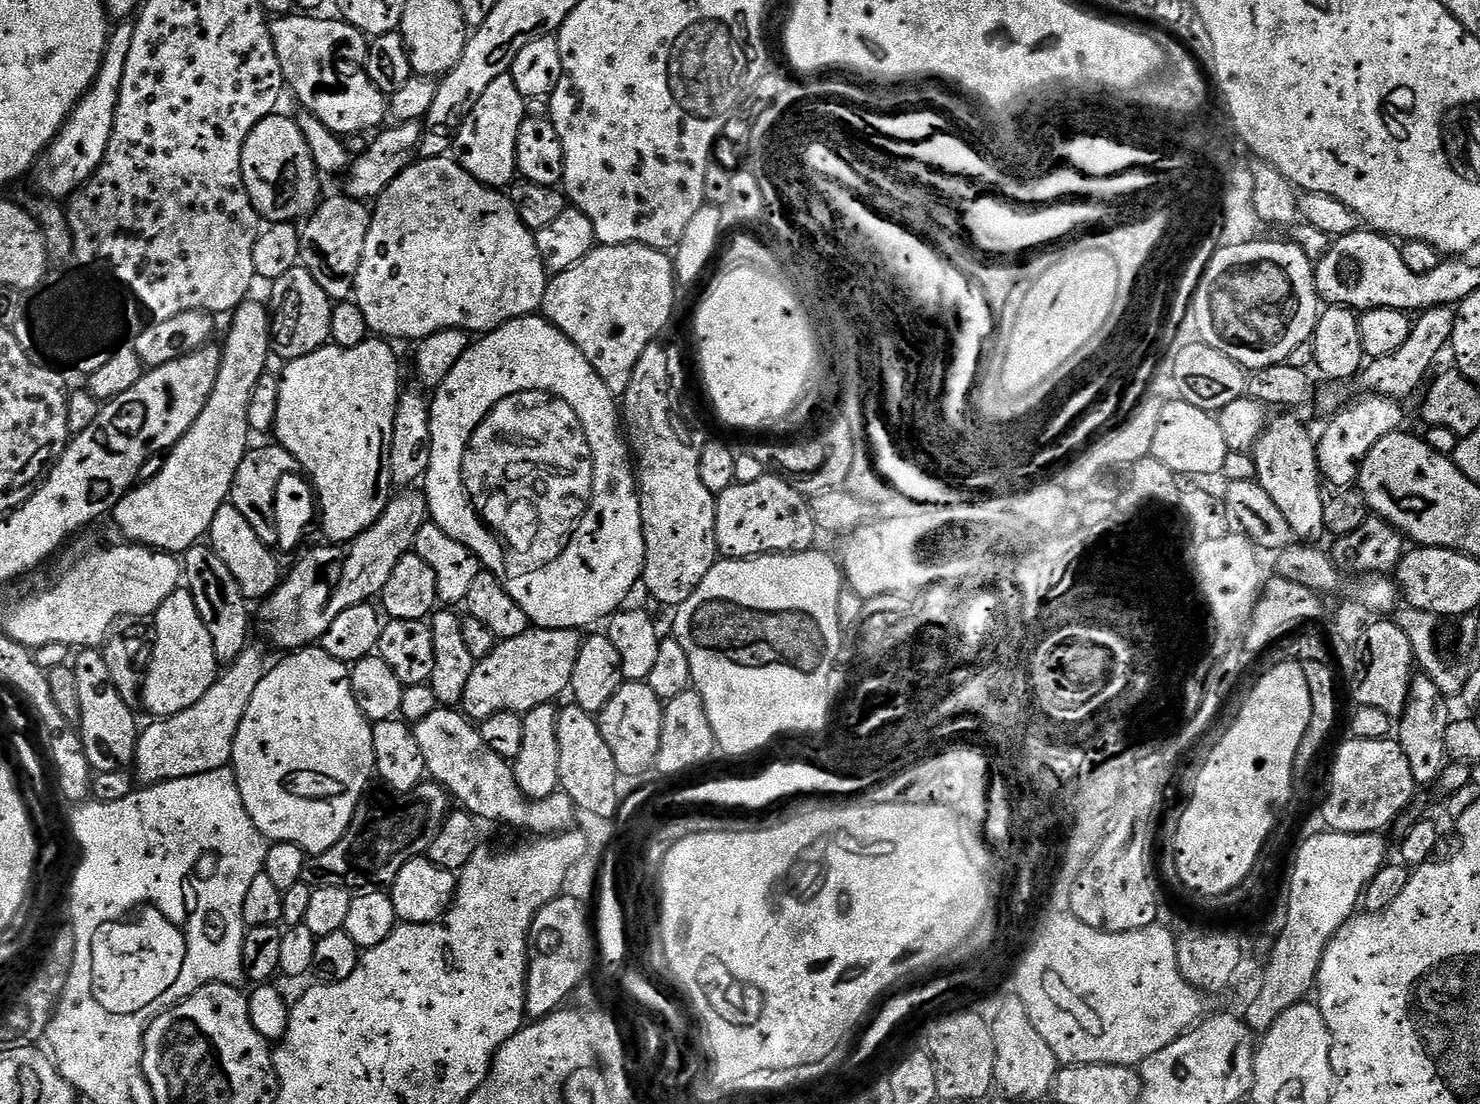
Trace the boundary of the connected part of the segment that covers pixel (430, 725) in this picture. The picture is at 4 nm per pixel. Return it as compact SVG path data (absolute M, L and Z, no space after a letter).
M441 706L430 714L430 718L422 718L414 726L418 746L422 749L422 758L428 767L427 775L442 788L447 788L451 799L462 806L463 811L472 813L473 816L484 820L497 820L500 824L509 824L512 828L525 828L528 834L559 834L569 831L578 817L576 804L563 790L558 790L541 800L529 800L528 795L516 785L516 775L512 773L512 764L503 760L486 742L482 742L479 727L467 716L448 706Z

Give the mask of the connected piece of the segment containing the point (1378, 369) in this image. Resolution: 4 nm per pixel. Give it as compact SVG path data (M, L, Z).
M1449 306L1446 308L1429 308L1427 312L1421 312L1415 317L1412 325L1410 338L1406 338L1406 343L1394 350L1386 358L1368 360L1366 367L1358 377L1358 384L1361 384L1368 394L1377 396L1389 396L1391 400L1407 401L1407 396L1412 396L1429 379L1428 371L1432 368L1432 363L1436 360L1436 355L1440 351L1445 351L1446 345L1451 341L1454 322L1456 321L1456 308Z

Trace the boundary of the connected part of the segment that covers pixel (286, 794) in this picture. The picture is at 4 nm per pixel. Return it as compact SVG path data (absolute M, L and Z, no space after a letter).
M309 646L298 648L287 653L288 656L281 664L276 664L267 669L254 689L254 694L250 698L250 706L246 706L246 714L242 714L242 722L238 726L238 734L234 738L234 750L232 751L232 763L230 765L236 774L236 785L242 794L242 802L246 806L246 814L254 822L254 826L270 842L281 844L290 842L303 848L305 853L315 854L330 850L334 842L346 834L350 822L354 818L356 808L365 799L364 791L368 788L368 783L374 780L376 770L376 759L374 758L374 738L372 737L372 724L368 717L362 714L358 702L352 693L352 678L349 665L338 662L338 658L330 658L322 646Z

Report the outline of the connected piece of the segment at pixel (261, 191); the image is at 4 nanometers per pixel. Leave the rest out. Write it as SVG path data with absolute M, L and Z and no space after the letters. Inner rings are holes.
M273 114L264 120L259 120L250 130L242 150L242 178L246 182L246 190L250 194L250 202L268 224L291 224L303 221L316 211L317 204L322 199L320 193L321 173L310 154L310 146L306 146L306 138L290 115Z

